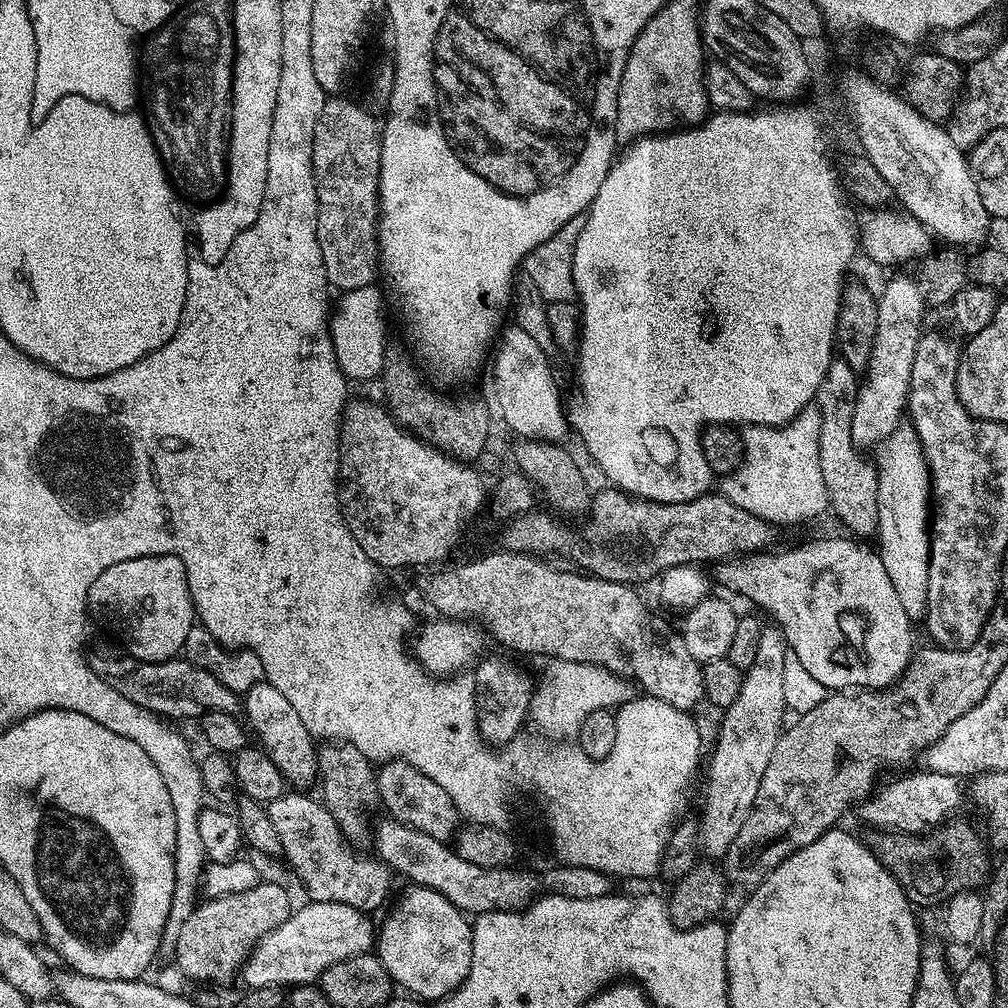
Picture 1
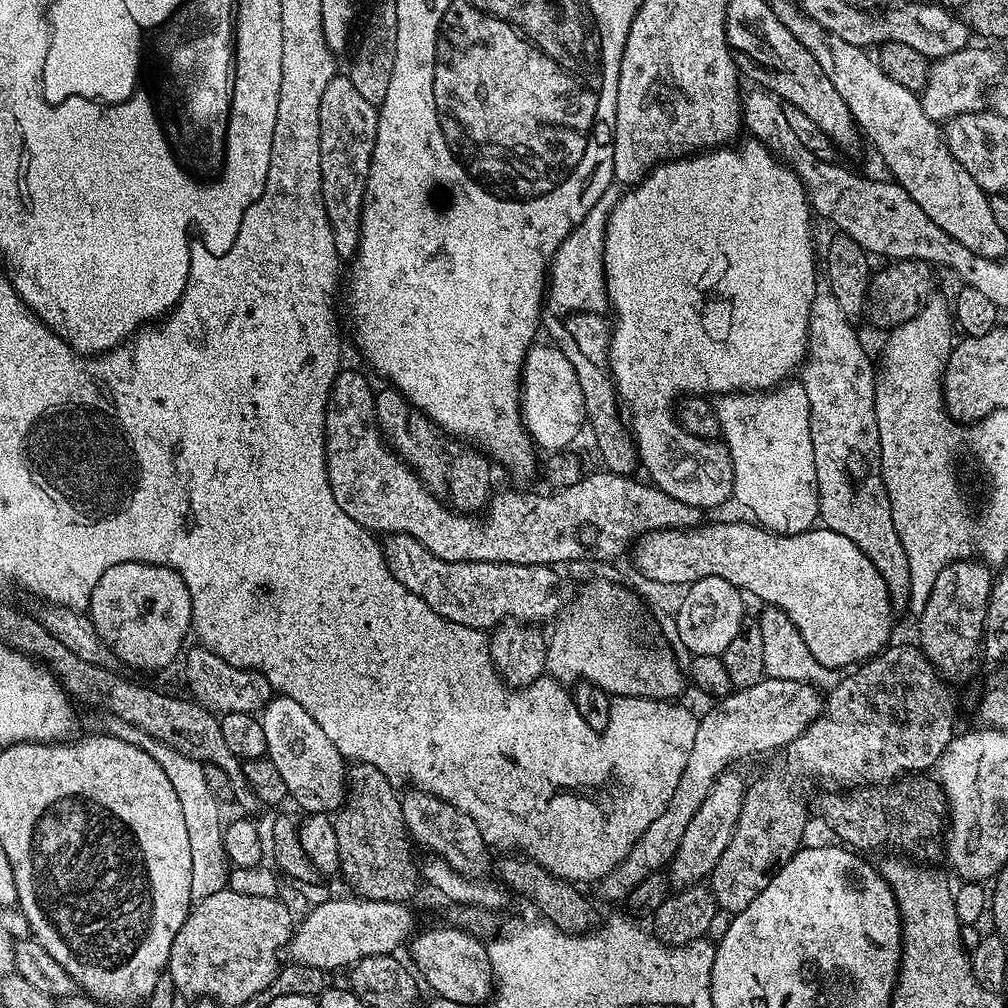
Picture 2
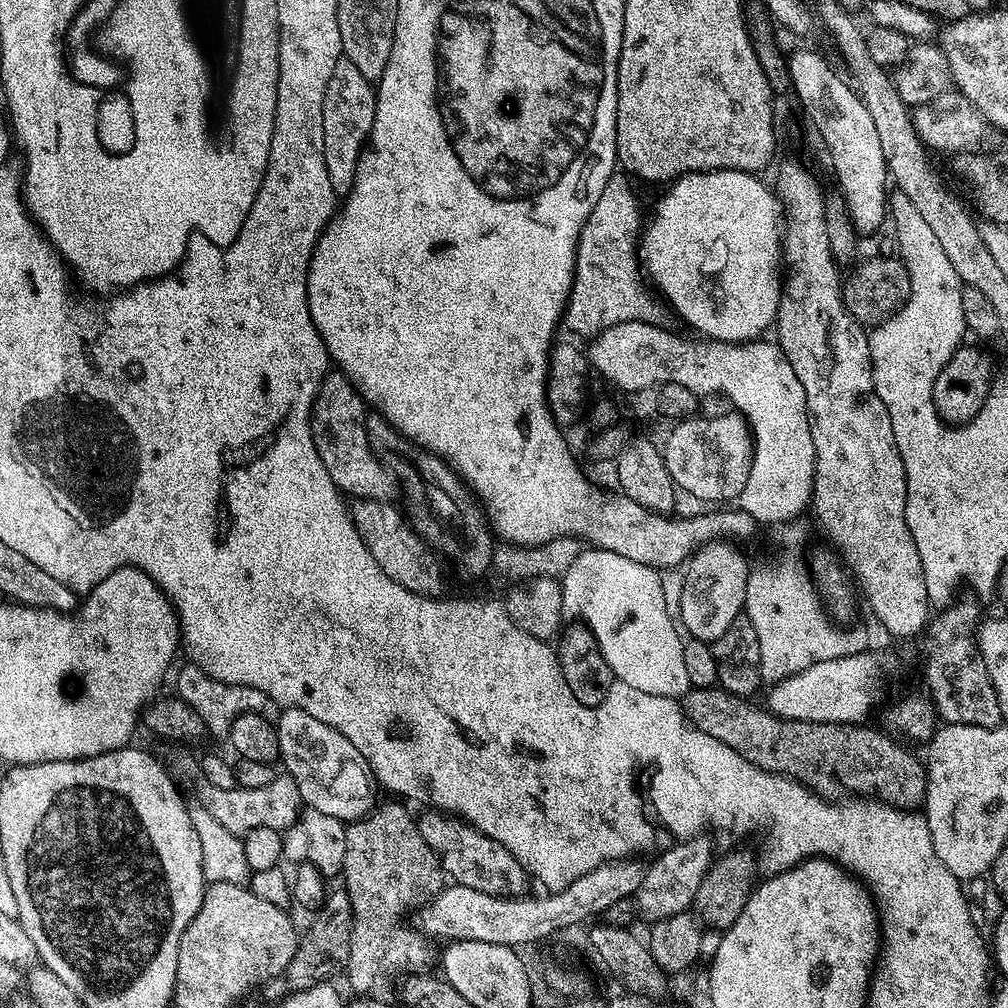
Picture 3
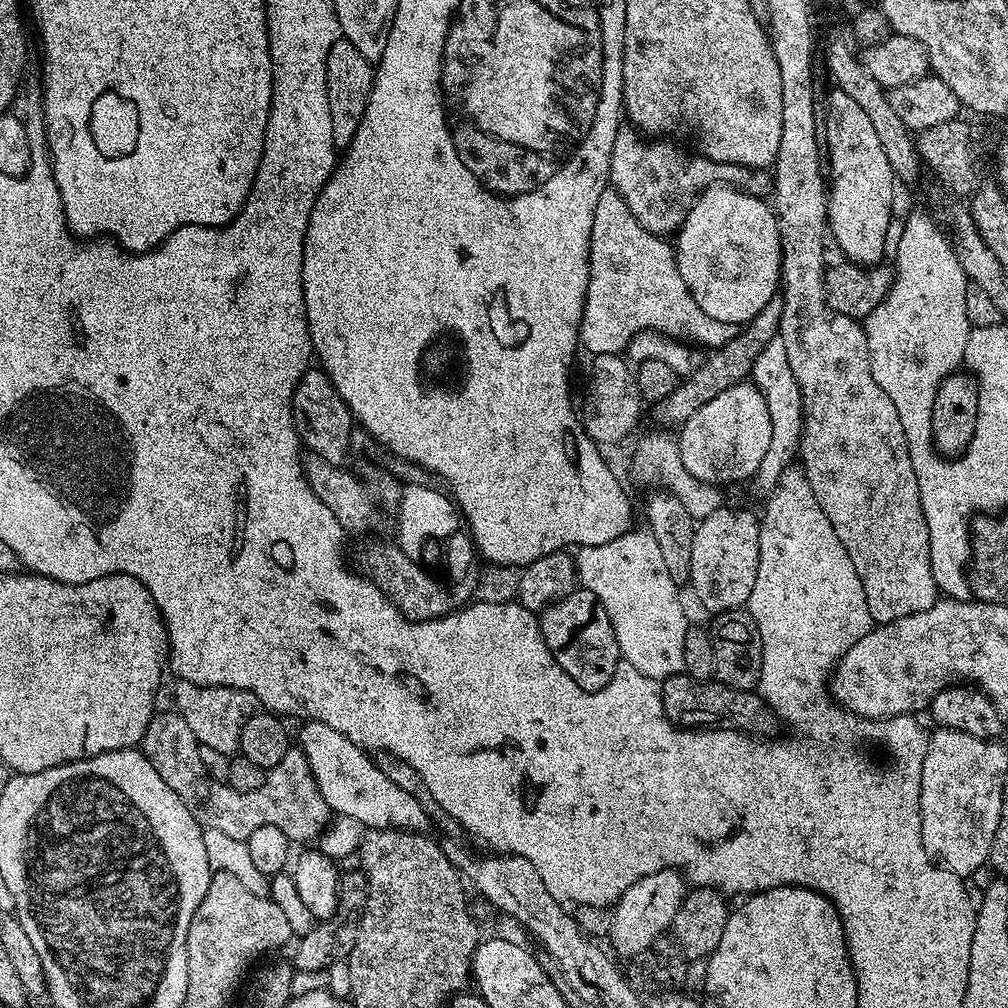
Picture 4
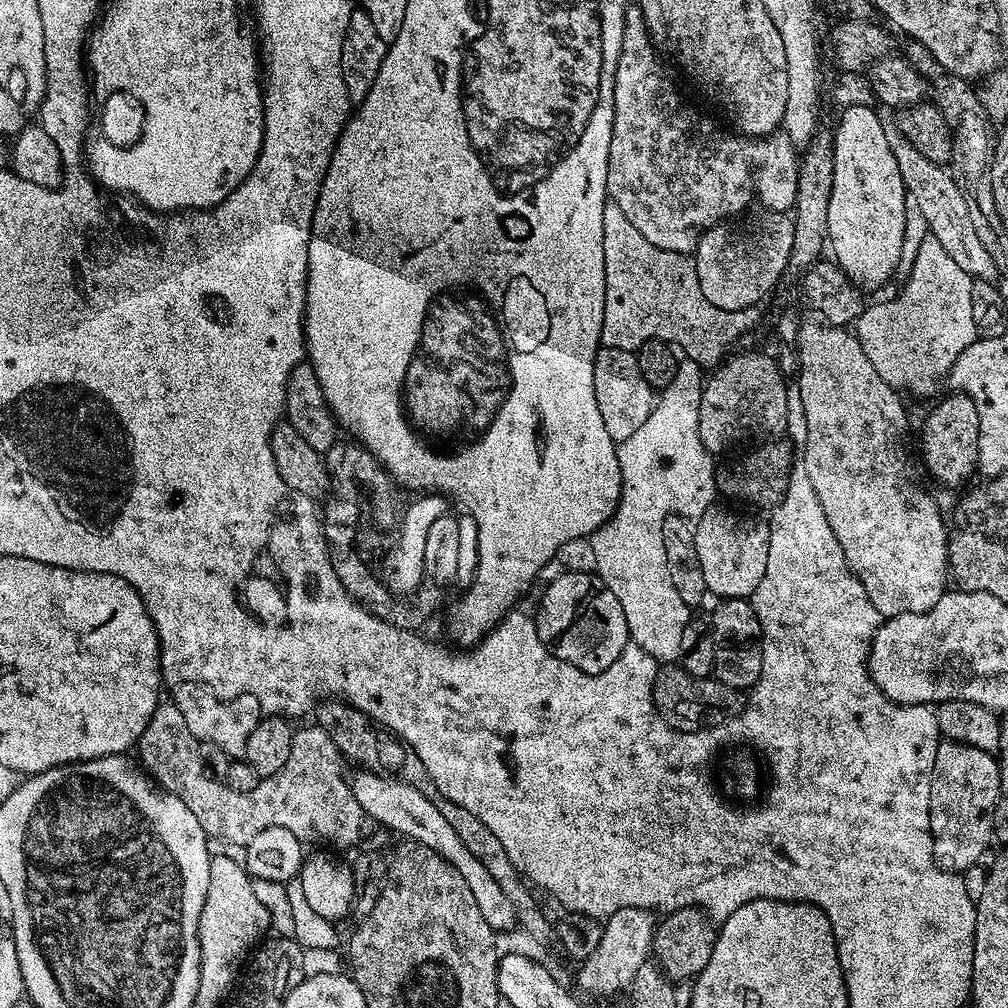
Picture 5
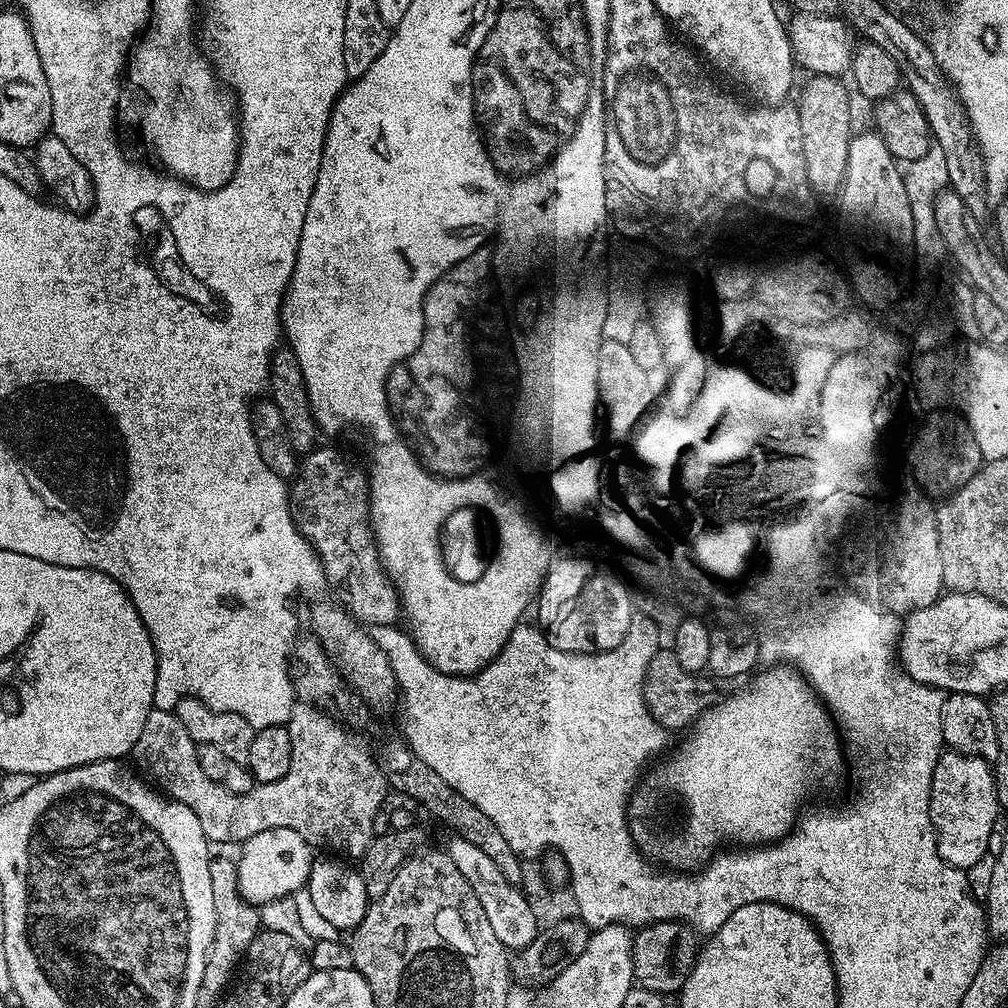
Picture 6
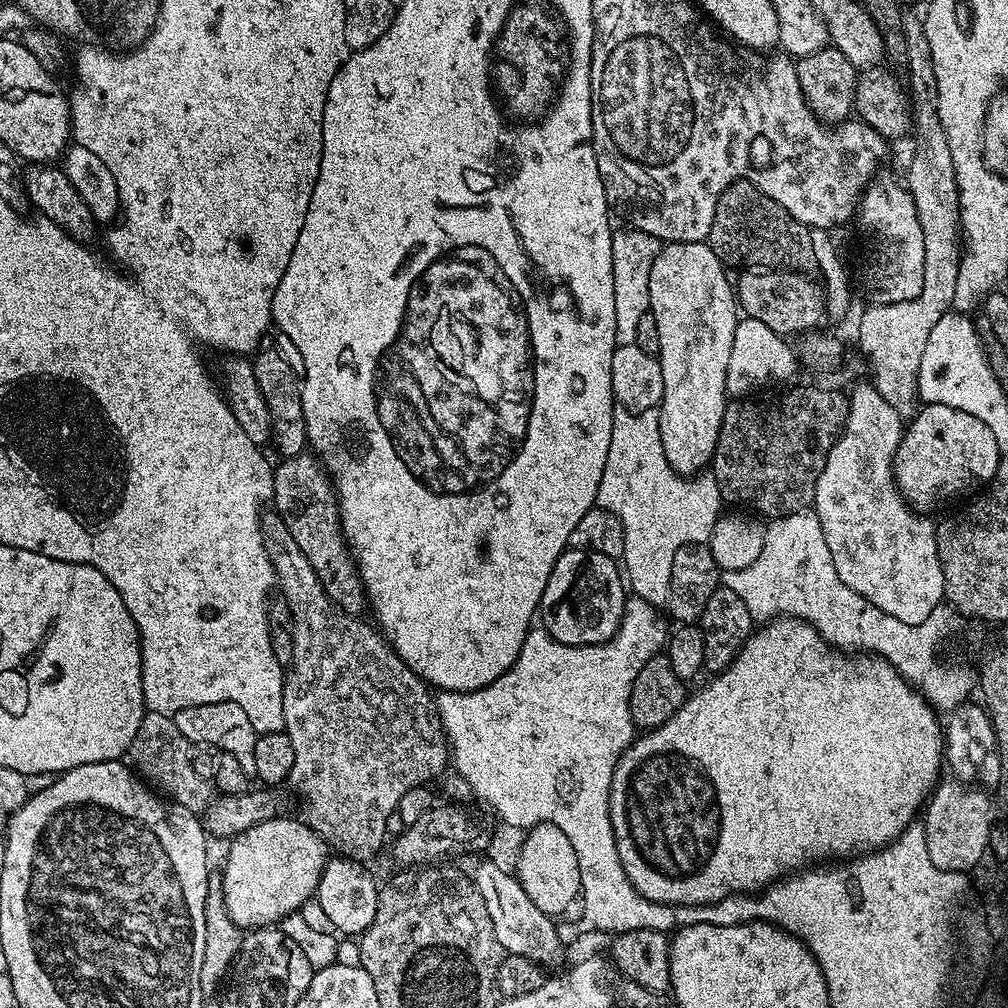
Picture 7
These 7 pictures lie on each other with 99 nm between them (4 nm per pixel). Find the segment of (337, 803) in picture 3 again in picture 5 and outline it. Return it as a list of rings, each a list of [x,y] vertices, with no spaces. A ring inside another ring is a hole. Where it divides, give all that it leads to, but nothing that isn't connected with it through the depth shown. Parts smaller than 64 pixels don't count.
[[[360,770],[357,773],[356,777],[351,777],[350,783],[354,798],[358,798],[358,806],[362,806],[365,816],[376,818],[385,829],[393,828],[398,835],[404,836],[400,838],[405,841],[426,846],[434,850],[434,854],[446,858],[446,862],[450,862],[454,870],[462,874],[466,886],[470,886],[470,894],[474,894],[474,902],[478,902],[478,911],[482,913],[482,918],[486,918],[493,932],[503,934],[508,927],[516,924],[514,910],[506,899],[506,894],[502,894],[498,882],[494,882],[494,877],[486,871],[486,866],[478,862],[478,858],[474,858],[474,854],[466,850],[466,846],[462,846],[462,838],[458,838],[454,826],[450,826],[450,822],[442,818],[438,806],[434,806],[430,798],[418,794],[418,790],[414,790],[412,786],[387,780],[373,772]]]

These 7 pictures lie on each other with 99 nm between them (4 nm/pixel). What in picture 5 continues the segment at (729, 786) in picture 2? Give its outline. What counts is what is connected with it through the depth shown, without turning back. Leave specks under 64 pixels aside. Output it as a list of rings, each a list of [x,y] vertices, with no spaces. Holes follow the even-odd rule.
[[[627,908],[608,917],[603,921],[603,926],[602,942],[598,942],[598,950],[594,950],[594,954],[590,954],[590,958],[579,965],[580,973],[576,976],[581,990],[588,996],[612,996],[619,988],[627,989],[631,985],[632,979],[638,974],[638,968],[649,959],[657,921],[646,908]]]

